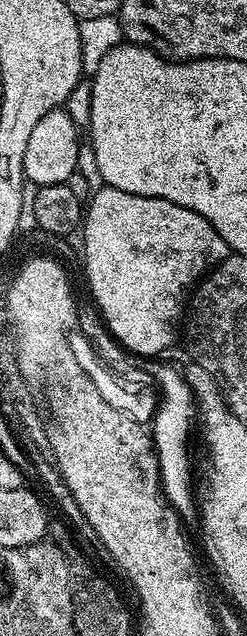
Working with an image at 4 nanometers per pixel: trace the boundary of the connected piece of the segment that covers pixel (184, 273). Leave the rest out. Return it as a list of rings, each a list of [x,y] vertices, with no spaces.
[[[106,186],[96,187],[87,200],[81,221],[82,232],[82,271],[87,274],[85,284],[90,289],[91,299],[113,337],[129,352],[141,357],[158,357],[161,354],[158,352],[165,351],[177,340],[189,293],[198,281],[229,255],[225,238],[221,238],[221,234],[217,234],[217,230],[201,218],[201,214],[185,210],[185,206],[177,206],[168,200],[129,194],[125,190]]]

